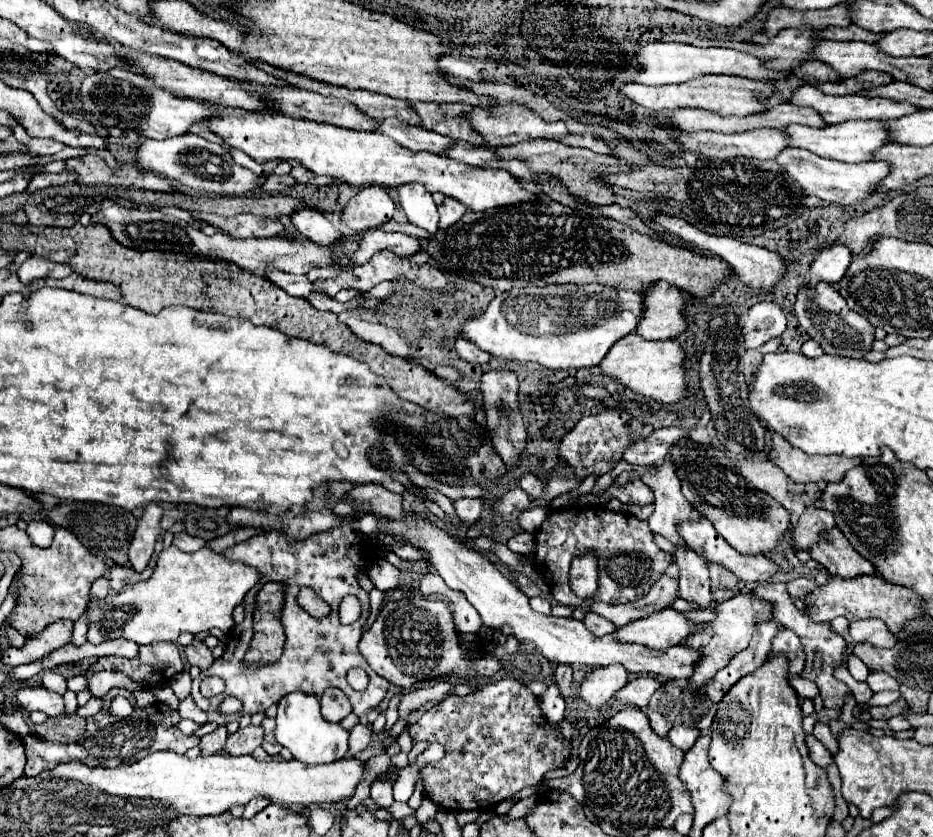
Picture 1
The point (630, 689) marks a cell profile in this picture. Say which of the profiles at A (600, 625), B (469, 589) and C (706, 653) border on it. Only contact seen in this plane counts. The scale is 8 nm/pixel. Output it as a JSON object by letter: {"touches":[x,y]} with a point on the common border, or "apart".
{"A":"apart","B":{"touches":[647,674]},"C":"apart"}

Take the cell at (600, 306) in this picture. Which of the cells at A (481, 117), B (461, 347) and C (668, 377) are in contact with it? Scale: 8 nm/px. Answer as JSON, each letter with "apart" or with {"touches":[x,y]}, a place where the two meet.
{"A":"apart","B":{"touches":[475,345]},"C":{"touches":[612,345]}}

